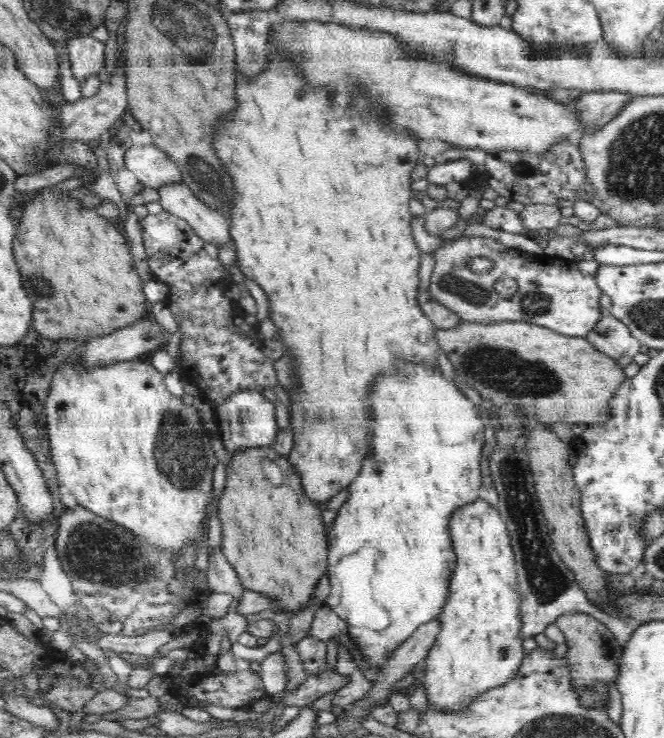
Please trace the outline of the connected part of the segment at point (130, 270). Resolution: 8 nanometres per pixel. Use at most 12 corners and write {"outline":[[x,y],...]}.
{"outline":[[44,190],[13,255],[48,340],[149,312],[126,238]]}

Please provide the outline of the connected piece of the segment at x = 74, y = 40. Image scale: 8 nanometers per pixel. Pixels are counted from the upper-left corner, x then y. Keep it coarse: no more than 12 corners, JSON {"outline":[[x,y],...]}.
{"outline":[[91,34],[67,40],[74,78],[100,76],[108,60]]}

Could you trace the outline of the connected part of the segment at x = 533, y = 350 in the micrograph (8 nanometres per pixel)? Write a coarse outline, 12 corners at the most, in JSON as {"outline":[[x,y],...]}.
{"outline":[[461,320],[459,378],[545,424],[606,423],[626,382],[585,337]]}

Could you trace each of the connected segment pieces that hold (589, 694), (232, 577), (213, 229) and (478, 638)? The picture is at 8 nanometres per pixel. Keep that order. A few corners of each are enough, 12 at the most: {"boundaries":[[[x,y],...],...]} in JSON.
{"boundaries":[[[590,614],[555,624],[570,650],[570,682],[585,710],[618,678],[622,648]],[[221,547],[208,556],[208,590],[240,598],[245,588]],[[184,184],[157,191],[164,212],[221,248],[230,220],[208,209]],[[474,499],[422,684],[463,709],[527,655],[506,521]]]}

